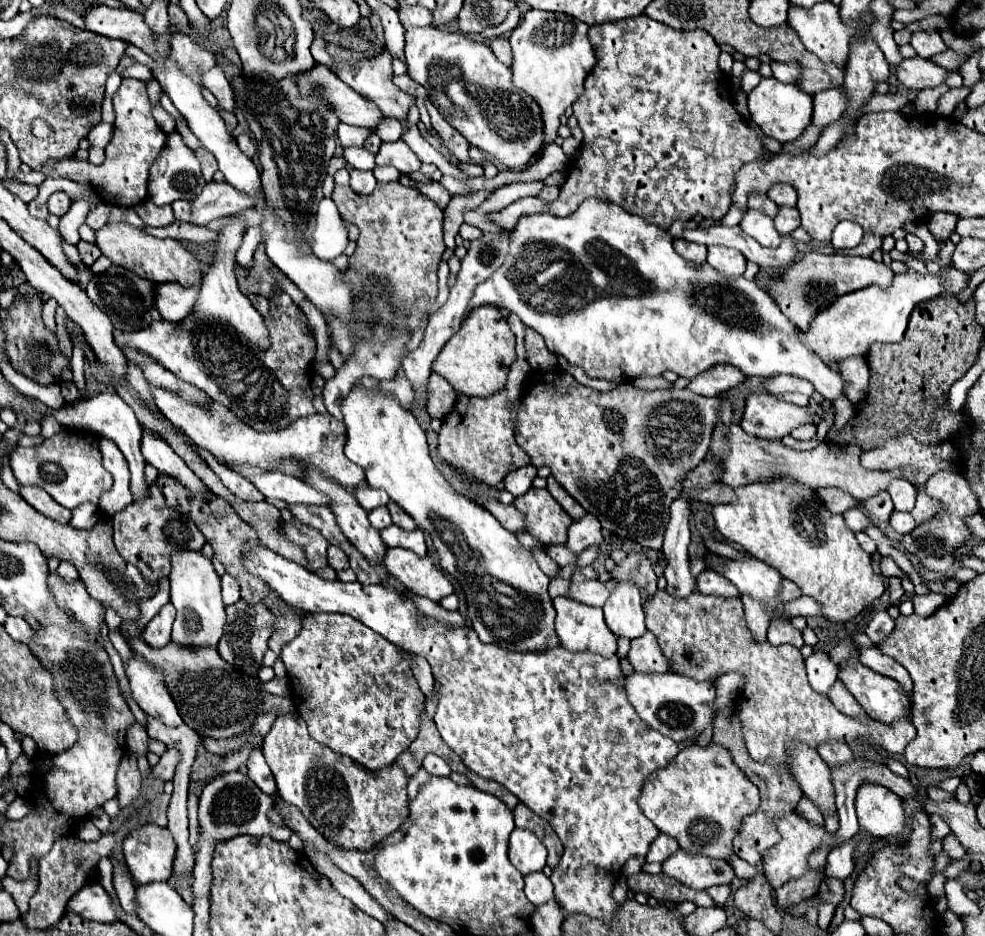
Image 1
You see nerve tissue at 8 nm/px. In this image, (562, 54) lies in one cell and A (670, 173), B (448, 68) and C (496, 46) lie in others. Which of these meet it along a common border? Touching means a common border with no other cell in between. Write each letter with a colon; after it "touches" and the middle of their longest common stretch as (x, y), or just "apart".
A: touches (591, 68)
B: touches (533, 99)
C: touches (510, 51)

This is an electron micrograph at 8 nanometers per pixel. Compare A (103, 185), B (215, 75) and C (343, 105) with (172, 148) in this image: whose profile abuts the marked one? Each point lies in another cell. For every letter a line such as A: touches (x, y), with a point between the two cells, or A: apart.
A: touches (154, 163)
B: apart
C: apart

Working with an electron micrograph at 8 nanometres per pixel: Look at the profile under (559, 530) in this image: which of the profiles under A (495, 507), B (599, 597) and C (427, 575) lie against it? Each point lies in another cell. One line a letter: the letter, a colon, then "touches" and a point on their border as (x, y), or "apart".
A: touches (522, 514)
B: apart
C: apart

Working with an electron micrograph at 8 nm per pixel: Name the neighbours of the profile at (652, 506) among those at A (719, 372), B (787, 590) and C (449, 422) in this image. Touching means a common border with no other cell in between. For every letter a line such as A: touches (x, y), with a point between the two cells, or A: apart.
A: touches (701, 395)
B: apart
C: touches (515, 438)

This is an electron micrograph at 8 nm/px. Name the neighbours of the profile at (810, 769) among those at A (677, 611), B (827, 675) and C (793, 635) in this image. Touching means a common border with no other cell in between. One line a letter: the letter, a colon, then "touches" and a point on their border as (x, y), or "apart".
A: touches (790, 753)
B: apart
C: apart

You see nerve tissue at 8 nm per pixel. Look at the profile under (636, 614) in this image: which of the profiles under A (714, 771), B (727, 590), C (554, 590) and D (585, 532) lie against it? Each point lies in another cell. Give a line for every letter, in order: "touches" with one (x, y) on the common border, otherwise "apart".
A: apart
B: apart
C: apart
D: apart

